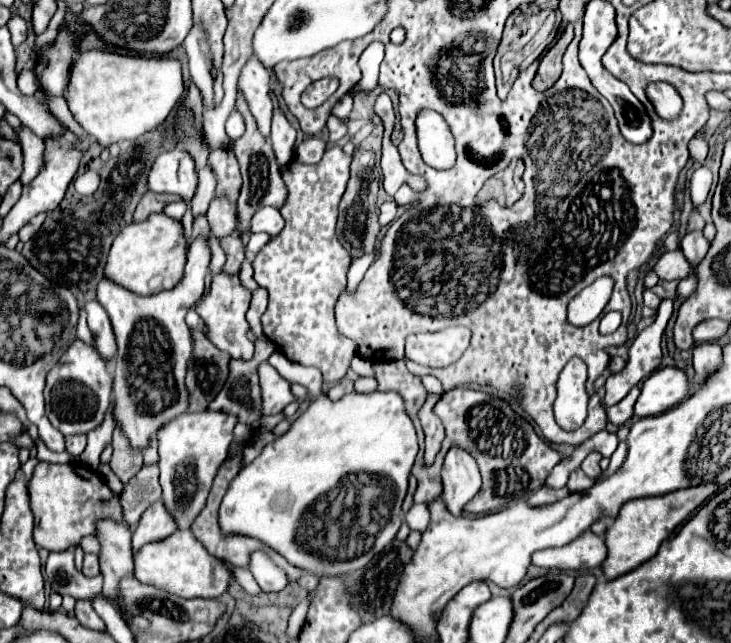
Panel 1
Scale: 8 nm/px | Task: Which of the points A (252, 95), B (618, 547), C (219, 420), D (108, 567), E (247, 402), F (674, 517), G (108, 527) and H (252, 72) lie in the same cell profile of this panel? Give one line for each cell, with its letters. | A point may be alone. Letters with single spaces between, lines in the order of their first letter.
A H
B F
C
D G
E

